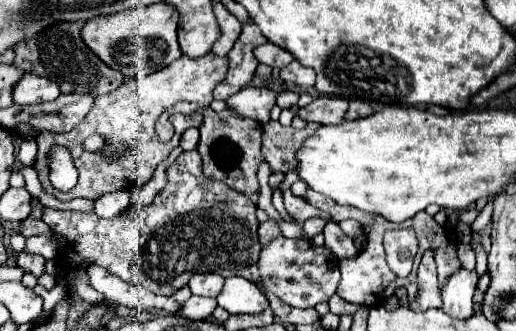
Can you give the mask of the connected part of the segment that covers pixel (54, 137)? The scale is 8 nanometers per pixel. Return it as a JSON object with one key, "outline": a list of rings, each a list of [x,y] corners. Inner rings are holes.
{"outline":[[[212,51],[204,57],[198,57],[198,59],[190,59],[190,57],[182,55],[180,59],[176,59],[168,67],[164,67],[162,71],[156,71],[156,73],[142,77],[142,79],[128,79],[126,83],[122,83],[120,89],[116,89],[108,95],[96,97],[92,111],[86,115],[82,125],[74,127],[70,133],[58,135],[58,133],[44,131],[36,137],[38,157],[36,157],[34,169],[38,171],[42,187],[48,193],[52,193],[54,197],[98,199],[104,193],[130,189],[138,181],[140,183],[150,181],[156,165],[160,161],[164,161],[168,157],[168,153],[178,145],[178,141],[170,141],[170,143],[158,141],[158,137],[154,133],[156,119],[178,101],[194,101],[202,107],[208,107],[212,103],[212,91],[220,81],[224,81],[226,71],[228,71],[228,59],[218,57]],[[94,133],[106,135],[110,139],[110,143],[102,151],[102,155],[86,153],[82,149],[82,141]],[[54,143],[66,145],[72,151],[74,165],[80,173],[74,189],[70,193],[64,193],[64,195],[56,187],[52,187],[52,183],[48,179],[48,145],[54,145]]]}

